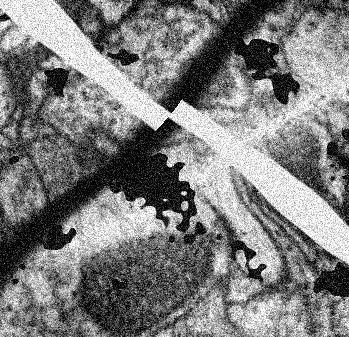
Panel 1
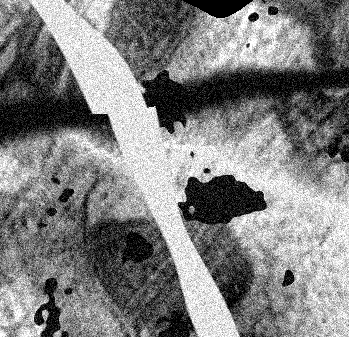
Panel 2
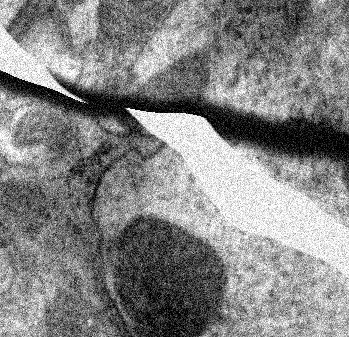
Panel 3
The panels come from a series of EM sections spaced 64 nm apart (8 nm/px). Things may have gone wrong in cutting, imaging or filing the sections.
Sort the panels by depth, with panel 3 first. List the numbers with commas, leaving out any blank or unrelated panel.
3, 2, 1

